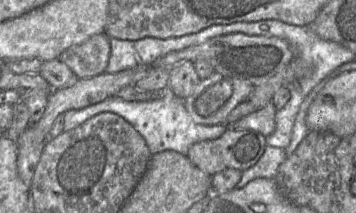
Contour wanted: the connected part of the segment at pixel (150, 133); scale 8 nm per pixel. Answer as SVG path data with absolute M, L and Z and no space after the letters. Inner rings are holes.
M168 90L164 92L162 97L151 101L126 101L111 96L85 108L66 111L63 114L63 132L75 129L99 113L111 112L121 116L139 132L152 155L165 150L186 155L191 145L201 141L217 139L228 127L224 124L205 126L195 123L185 110L183 100L173 96Z

